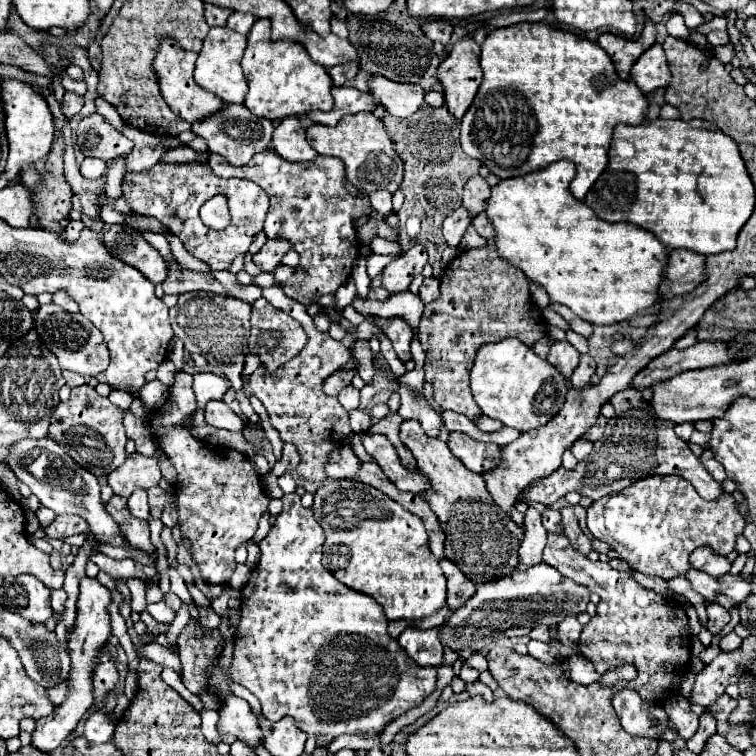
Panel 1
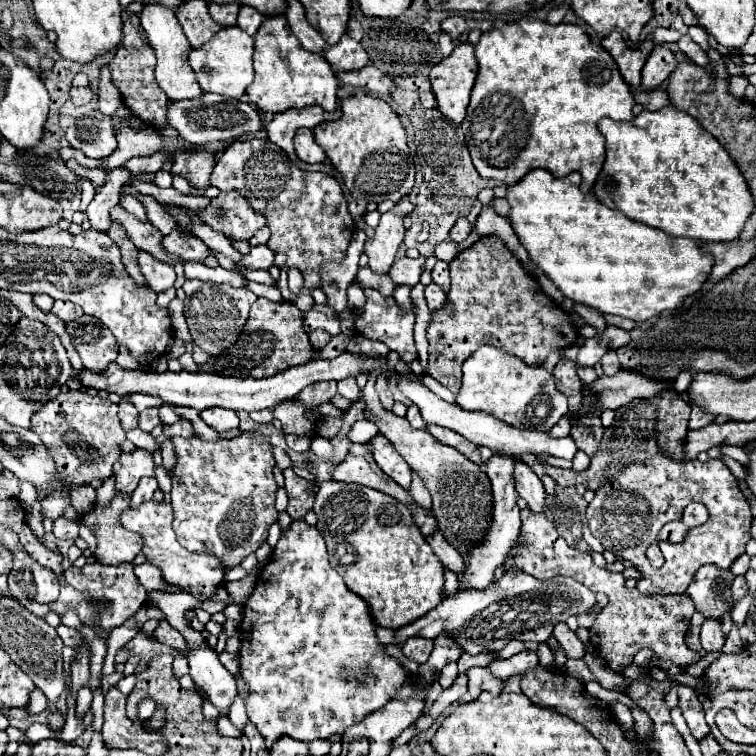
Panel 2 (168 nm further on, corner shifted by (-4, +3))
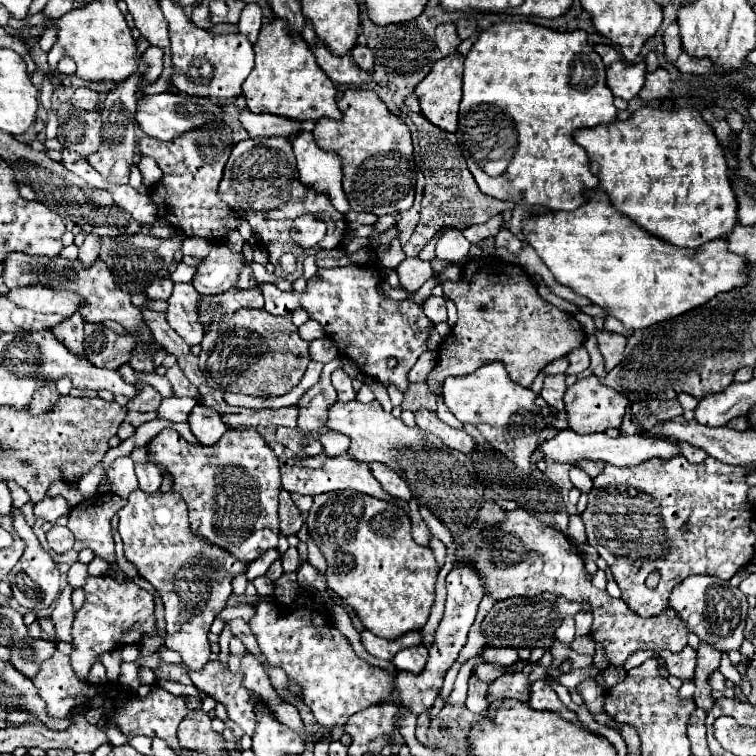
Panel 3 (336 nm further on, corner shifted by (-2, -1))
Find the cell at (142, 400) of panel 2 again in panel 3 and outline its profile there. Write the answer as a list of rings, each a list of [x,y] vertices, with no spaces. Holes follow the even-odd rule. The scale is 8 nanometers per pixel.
[[[170,397],[170,399],[164,399],[160,403],[158,417],[168,419],[168,421],[176,421],[176,423],[186,421],[188,413],[192,411],[194,405],[196,405],[196,401],[190,397]]]

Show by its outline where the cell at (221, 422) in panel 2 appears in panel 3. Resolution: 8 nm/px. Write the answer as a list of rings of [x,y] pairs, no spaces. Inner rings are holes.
[[[196,405],[190,411],[188,425],[200,445],[214,445],[226,433],[226,425],[222,423],[222,417],[206,405]]]

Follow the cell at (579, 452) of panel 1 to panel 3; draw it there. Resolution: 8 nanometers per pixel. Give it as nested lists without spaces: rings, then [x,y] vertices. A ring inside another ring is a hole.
[[[578,467],[570,469],[570,481],[582,493],[590,493],[590,489],[592,489],[592,479],[586,475],[586,471],[582,471]]]

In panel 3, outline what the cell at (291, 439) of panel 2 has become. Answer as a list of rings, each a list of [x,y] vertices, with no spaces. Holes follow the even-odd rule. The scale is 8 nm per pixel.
[[[336,357],[334,361],[326,363],[324,369],[322,369],[320,381],[312,389],[308,389],[300,397],[300,401],[296,403],[296,407],[298,407],[298,427],[302,431],[316,431],[316,429],[324,427],[326,411],[330,409],[334,399],[338,399],[332,383],[330,383],[330,375],[338,367],[342,367],[342,357]]]

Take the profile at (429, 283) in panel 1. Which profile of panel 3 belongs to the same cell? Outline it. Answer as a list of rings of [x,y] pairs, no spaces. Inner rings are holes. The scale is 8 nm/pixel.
[[[428,297],[422,307],[424,307],[426,317],[428,317],[434,325],[446,321],[446,301],[444,301],[444,297]]]

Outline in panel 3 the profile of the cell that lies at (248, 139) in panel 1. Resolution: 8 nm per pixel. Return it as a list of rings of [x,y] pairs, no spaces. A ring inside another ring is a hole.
[[[160,93],[160,95],[150,95],[150,97],[140,97],[138,107],[136,107],[136,121],[138,127],[160,141],[170,141],[186,131],[192,131],[200,127],[202,123],[208,123],[212,119],[220,119],[222,109],[218,105],[212,105],[206,97],[192,97],[184,93]]]

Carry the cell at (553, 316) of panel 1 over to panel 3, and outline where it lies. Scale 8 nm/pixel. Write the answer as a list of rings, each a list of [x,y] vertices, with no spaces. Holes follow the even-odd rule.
[[[596,331],[596,339],[598,339],[600,353],[604,355],[605,371],[612,371],[622,359],[626,337],[612,331]]]

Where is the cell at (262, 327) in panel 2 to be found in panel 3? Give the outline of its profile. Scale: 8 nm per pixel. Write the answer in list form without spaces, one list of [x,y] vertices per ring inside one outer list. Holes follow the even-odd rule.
[[[238,309],[230,319],[210,323],[204,331],[198,367],[208,385],[222,393],[280,397],[290,393],[310,363],[308,343],[300,339],[290,315],[276,317],[264,309]]]

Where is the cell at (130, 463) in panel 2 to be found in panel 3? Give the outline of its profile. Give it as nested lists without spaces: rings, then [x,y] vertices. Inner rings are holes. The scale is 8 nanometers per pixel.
[[[118,457],[112,461],[108,467],[108,479],[112,483],[112,493],[118,493],[122,499],[128,499],[128,495],[138,489],[134,461],[130,457]]]

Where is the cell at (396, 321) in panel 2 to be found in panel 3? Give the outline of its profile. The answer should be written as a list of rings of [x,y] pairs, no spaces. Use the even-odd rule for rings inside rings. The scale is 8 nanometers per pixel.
[[[374,263],[346,265],[336,269],[318,269],[306,283],[302,293],[280,291],[270,283],[262,283],[266,311],[270,315],[288,315],[304,309],[310,319],[318,321],[324,333],[336,341],[340,355],[352,359],[368,377],[388,385],[396,385],[402,393],[408,389],[408,373],[418,357],[428,351],[430,319],[412,299],[394,301],[378,291],[382,277]],[[394,359],[394,365],[390,365]]]

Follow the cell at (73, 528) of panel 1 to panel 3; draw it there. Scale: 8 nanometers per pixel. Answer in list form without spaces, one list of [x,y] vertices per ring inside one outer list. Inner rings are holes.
[[[56,525],[54,529],[48,531],[48,545],[54,553],[66,553],[74,545],[74,535],[70,535],[68,527]]]

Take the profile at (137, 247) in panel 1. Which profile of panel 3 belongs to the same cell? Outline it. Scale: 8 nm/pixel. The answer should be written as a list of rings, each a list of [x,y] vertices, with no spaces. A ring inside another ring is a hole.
[[[156,279],[148,289],[146,289],[148,299],[158,299],[158,301],[168,301],[172,295],[172,281],[170,279]]]

